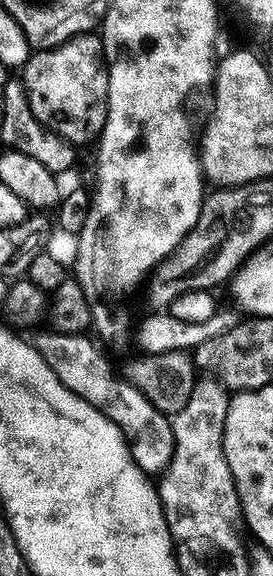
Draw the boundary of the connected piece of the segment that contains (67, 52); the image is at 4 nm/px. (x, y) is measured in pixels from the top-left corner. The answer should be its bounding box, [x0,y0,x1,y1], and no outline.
[21,35,107,146]

